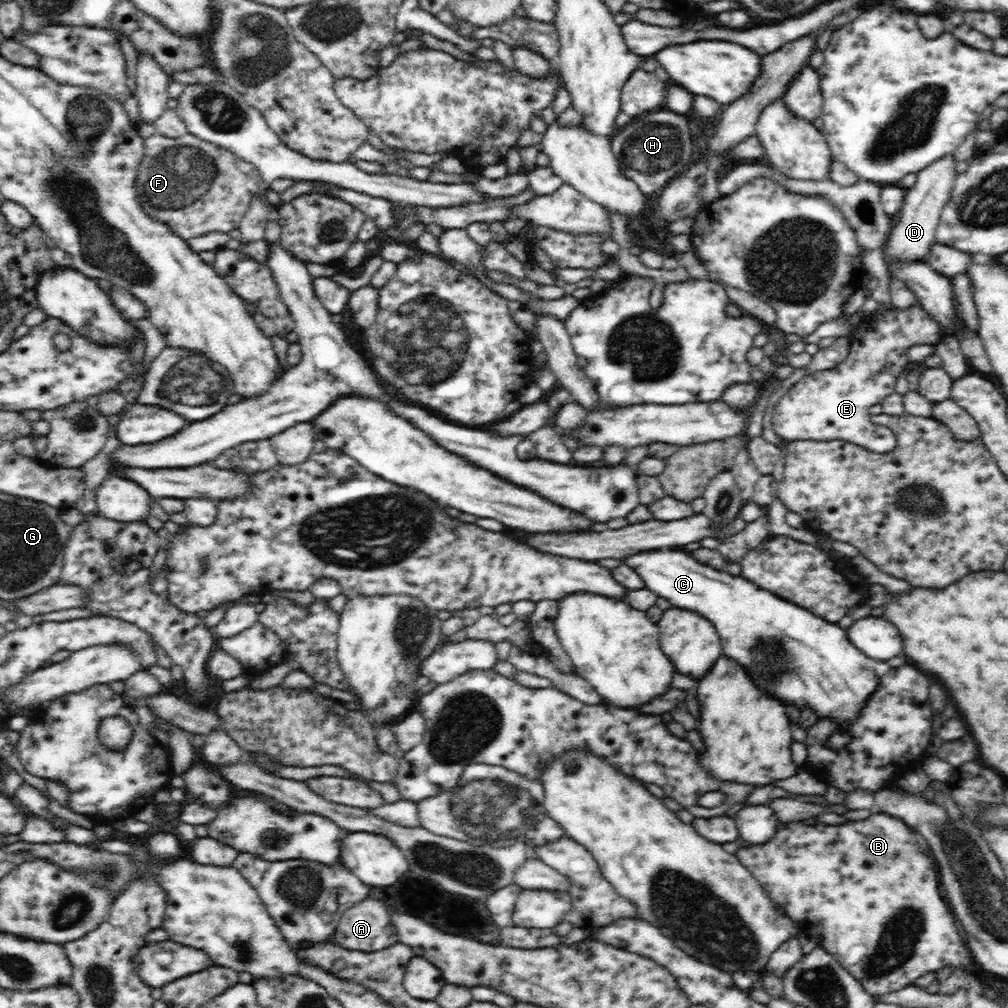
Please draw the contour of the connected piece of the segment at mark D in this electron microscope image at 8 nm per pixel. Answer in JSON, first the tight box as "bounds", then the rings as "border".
{"bounds":[883,152,956,279],"border":[[[953,152],[936,159],[922,170],[916,172],[917,181],[914,186],[905,192],[902,208],[896,213],[894,227],[890,232],[888,242],[883,249],[883,260],[887,266],[888,279],[896,277],[896,269],[902,264],[912,264],[913,261],[922,261],[926,258],[933,244],[936,243],[935,230],[939,223],[940,214],[954,188],[956,161]]]}

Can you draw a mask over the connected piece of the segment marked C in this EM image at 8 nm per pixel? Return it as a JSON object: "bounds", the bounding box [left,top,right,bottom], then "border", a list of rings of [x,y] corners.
{"bounds":[623,548,890,723],"border":[[[683,548],[638,551],[634,555],[624,556],[623,561],[639,574],[648,590],[668,599],[673,607],[697,611],[703,618],[709,619],[719,634],[723,653],[742,662],[742,666],[750,666],[750,674],[758,678],[760,686],[774,690],[778,698],[786,698],[786,705],[793,704],[800,712],[808,706],[816,713],[816,718],[832,715],[842,723],[850,723],[859,717],[862,704],[878,686],[882,674],[890,670],[886,662],[870,658],[858,650],[847,637],[846,629],[778,598],[773,592],[734,574],[730,568],[718,570],[706,563],[698,563]]]}

